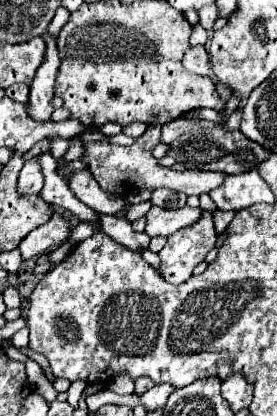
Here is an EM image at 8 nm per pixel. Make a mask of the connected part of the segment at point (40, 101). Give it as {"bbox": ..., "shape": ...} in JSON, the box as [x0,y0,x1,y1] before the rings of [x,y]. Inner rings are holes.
{"bbox":[28,32,60,120],"shape":[[[46,32],[42,38],[46,40],[46,56],[30,86],[30,100],[28,100],[28,104],[30,104],[28,114],[34,120],[50,120],[50,114],[54,110],[50,106],[50,100],[54,96],[54,82],[56,82],[58,68],[60,68],[56,38],[50,32]]]}

